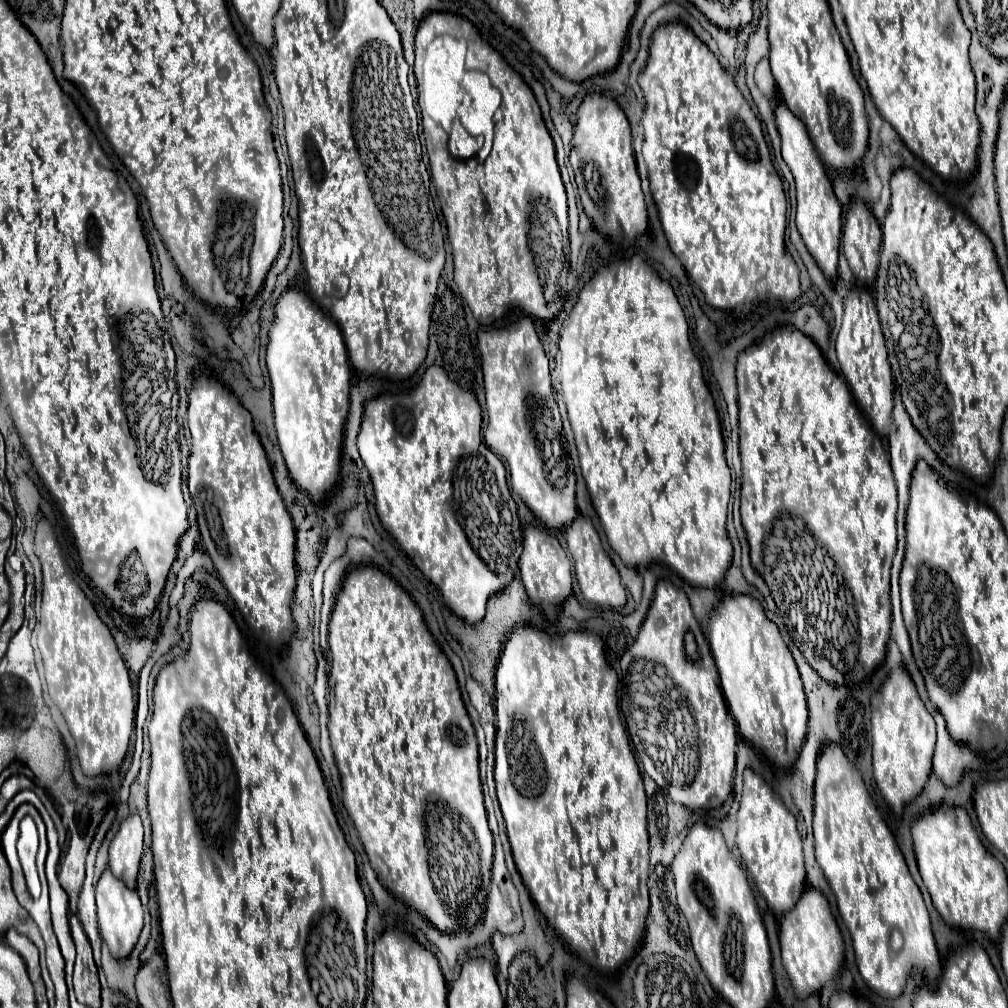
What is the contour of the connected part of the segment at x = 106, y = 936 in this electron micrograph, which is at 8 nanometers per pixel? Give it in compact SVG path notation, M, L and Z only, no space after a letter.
M106 868L96 886L96 904L98 904L98 928L102 940L108 944L110 952L114 952L114 956L128 956L130 948L134 948L134 944L138 942L138 936L142 932L142 920L144 920L138 892L122 884L122 880L118 880Z

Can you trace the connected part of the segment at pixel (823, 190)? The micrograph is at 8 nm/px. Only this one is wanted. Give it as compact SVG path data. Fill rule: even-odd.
M778 104L776 108L776 126L782 136L782 158L788 164L788 168L794 174L796 180L796 226L798 232L808 248L808 252L814 256L826 278L836 280L838 274L838 252L840 252L840 234L842 234L842 208L838 204L838 198L834 196L832 182L826 174L826 168L822 160L818 158L818 152L808 136L806 126L786 108L786 104Z

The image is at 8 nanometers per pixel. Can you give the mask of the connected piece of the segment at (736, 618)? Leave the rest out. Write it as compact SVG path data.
M746 594L725 595L720 604L712 610L708 624L708 642L720 672L724 698L730 706L730 714L736 720L742 738L750 742L758 752L766 754L776 766L792 768L806 736L808 706L800 672L796 668L792 652L782 640L778 626L768 620L762 604L756 598Z

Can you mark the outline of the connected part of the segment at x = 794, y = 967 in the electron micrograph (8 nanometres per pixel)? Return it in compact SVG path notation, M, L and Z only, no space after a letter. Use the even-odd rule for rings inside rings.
M806 888L792 912L786 912L780 926L782 962L790 976L790 982L800 998L816 994L826 982L830 982L844 960L844 940L836 918L832 916L828 898L816 888Z

